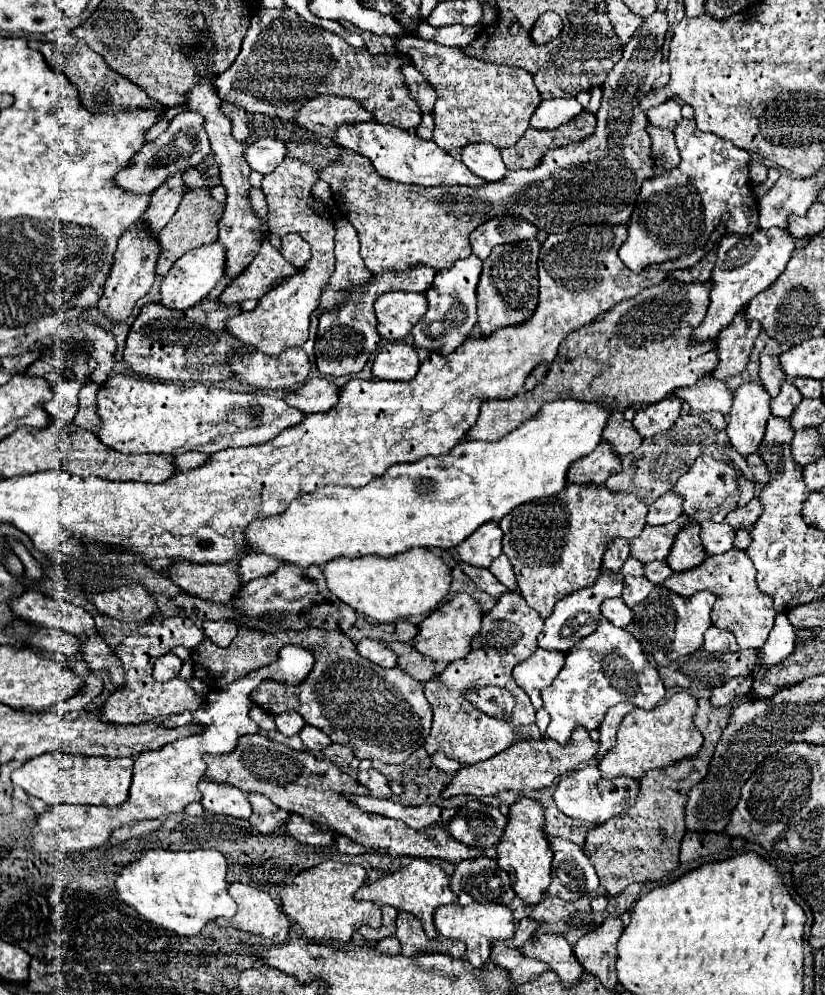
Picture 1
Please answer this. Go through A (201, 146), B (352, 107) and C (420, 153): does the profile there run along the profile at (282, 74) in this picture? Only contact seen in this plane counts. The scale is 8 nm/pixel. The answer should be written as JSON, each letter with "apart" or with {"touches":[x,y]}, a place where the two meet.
{"A":"apart","B":{"touches":[336,95]},"C":{"touches":[393,125]}}

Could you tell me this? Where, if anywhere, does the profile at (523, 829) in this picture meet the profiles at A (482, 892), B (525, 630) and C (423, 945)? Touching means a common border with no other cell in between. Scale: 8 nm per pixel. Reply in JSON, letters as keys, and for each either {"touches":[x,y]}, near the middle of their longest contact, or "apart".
{"A":{"touches":[507,873]},"B":"apart","C":"apart"}

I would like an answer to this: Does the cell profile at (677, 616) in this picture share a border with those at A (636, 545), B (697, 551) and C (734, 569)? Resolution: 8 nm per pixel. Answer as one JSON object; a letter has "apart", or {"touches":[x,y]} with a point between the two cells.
{"A":"apart","B":"apart","C":{"touches":[692,595]}}

